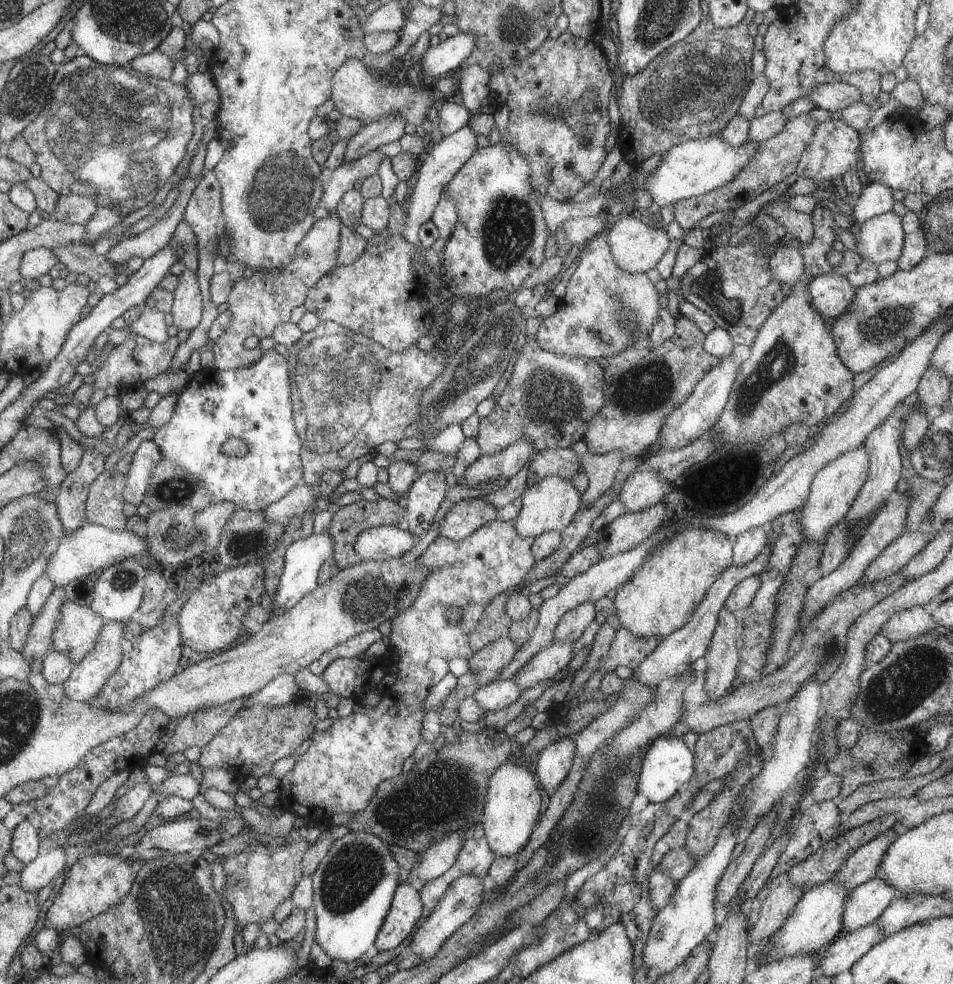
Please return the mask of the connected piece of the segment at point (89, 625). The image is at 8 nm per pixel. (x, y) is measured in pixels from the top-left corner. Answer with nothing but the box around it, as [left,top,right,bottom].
[54,600,104,666]

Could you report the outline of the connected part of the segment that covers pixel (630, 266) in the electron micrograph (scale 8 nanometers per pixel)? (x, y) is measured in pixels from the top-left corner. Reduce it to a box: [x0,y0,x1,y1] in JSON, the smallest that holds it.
[607,212,670,273]

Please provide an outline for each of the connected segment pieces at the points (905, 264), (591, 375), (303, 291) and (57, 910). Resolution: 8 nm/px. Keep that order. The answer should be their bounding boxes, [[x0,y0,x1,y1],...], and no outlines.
[[897,210,934,270],[476,337,607,456],[211,213,342,375],[46,853,140,932]]

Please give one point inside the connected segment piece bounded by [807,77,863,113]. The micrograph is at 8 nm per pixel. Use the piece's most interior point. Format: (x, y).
(838, 95)

